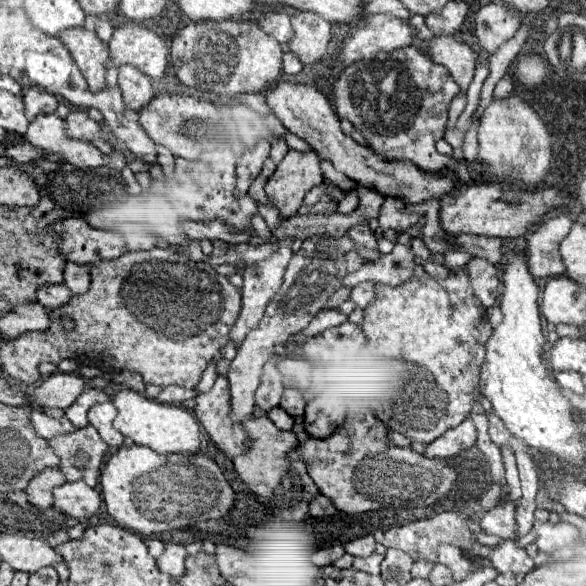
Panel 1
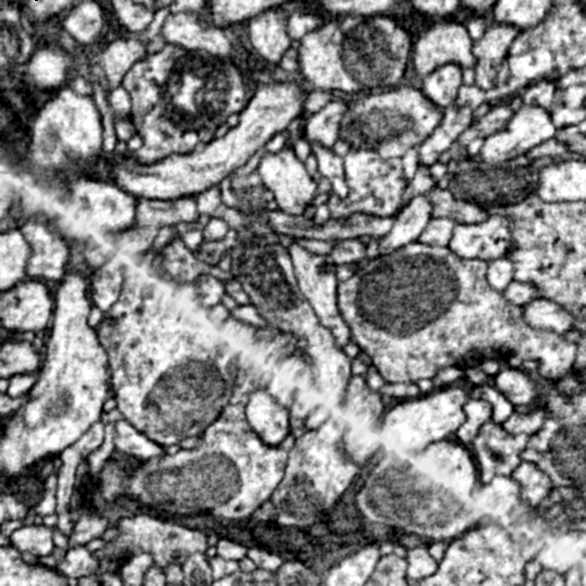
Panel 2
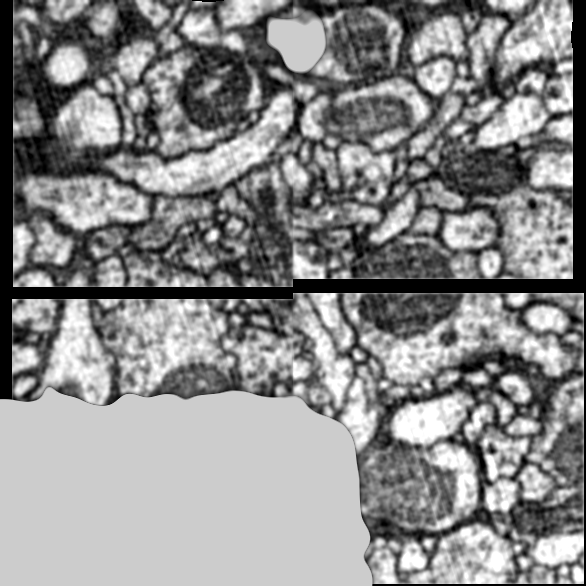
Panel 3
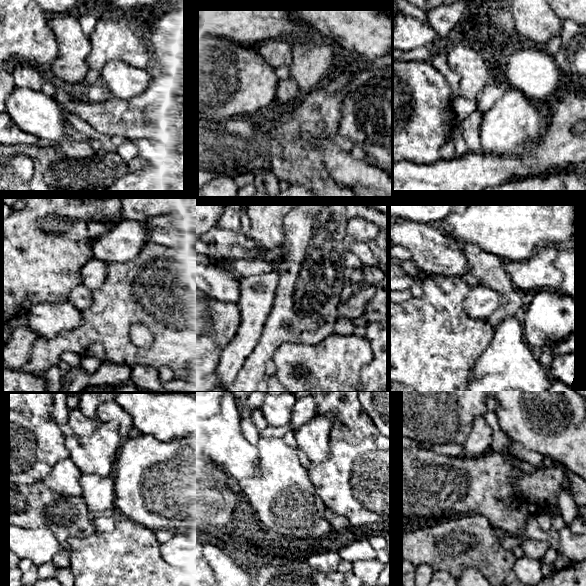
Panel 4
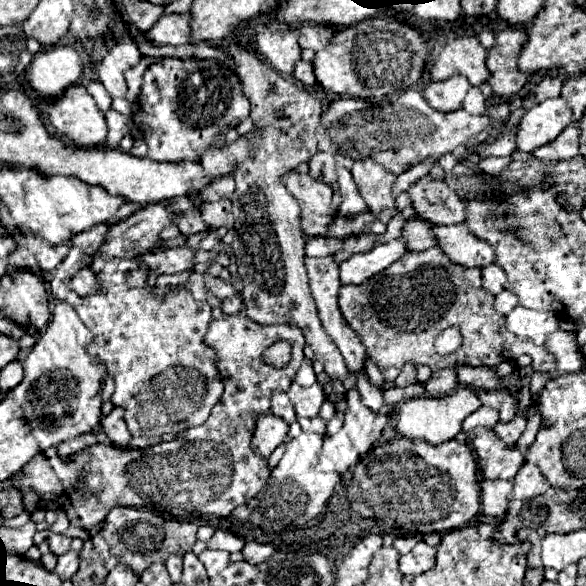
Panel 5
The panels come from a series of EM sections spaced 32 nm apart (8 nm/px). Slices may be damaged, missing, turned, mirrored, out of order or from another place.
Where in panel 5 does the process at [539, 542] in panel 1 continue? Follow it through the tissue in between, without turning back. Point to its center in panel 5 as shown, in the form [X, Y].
[15, 541]

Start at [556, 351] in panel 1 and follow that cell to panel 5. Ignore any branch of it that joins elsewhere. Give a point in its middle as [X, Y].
[0, 350]

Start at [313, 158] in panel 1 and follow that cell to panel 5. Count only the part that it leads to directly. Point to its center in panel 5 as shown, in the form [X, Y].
[314, 196]

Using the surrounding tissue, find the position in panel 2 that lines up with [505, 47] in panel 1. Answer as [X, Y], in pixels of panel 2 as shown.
[73, 43]

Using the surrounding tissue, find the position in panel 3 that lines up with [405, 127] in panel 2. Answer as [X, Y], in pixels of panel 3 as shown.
[398, 117]

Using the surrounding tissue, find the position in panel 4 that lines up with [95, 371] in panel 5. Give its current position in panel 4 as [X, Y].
[477, 389]

